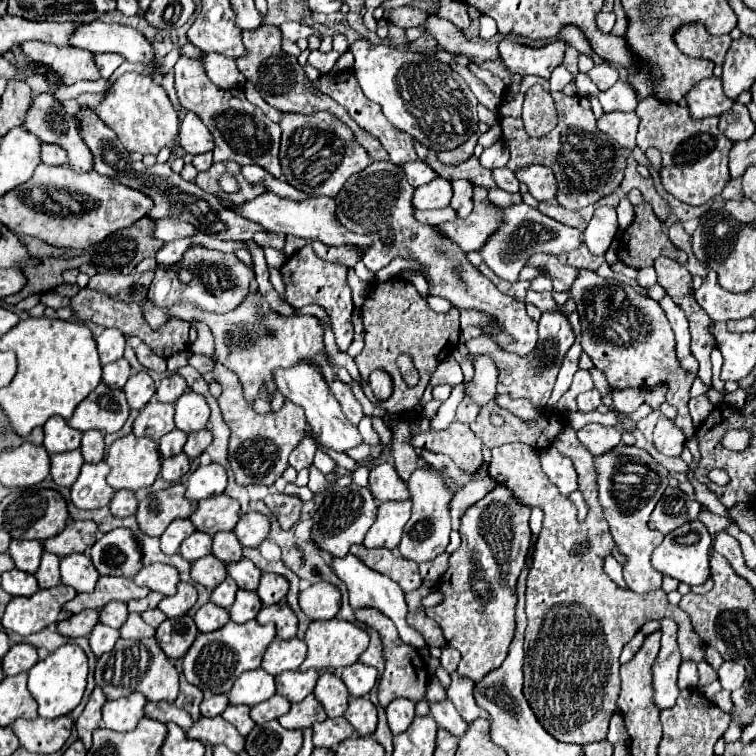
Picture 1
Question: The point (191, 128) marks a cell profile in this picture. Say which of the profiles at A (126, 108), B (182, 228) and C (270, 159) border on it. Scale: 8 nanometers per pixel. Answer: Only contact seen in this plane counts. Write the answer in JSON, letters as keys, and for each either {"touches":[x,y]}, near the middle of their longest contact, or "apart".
{"A":{"touches":[177,132]},"B":"apart","C":{"touches":[204,125]}}

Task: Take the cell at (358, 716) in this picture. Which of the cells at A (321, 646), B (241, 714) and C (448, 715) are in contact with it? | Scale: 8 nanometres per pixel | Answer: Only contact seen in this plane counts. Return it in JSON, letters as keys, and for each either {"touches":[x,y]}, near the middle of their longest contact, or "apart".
{"A":"apart","B":"apart","C":"apart"}

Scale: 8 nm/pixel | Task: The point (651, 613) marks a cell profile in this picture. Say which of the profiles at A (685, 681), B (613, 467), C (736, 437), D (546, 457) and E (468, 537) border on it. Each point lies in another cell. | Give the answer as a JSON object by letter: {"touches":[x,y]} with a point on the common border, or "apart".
{"A":{"touches":[696,667]},"B":{"touches":[610,532]},"C":"apart","D":{"touches":[548,477]},"E":{"touches":[513,495]}}

